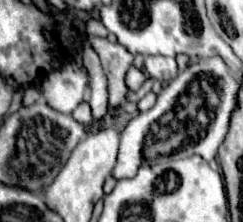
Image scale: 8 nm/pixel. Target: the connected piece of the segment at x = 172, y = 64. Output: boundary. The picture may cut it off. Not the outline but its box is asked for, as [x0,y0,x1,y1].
[144,56,178,82]

